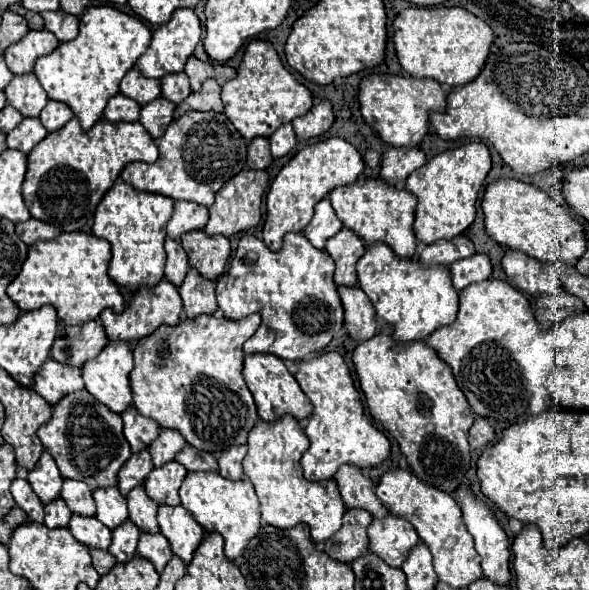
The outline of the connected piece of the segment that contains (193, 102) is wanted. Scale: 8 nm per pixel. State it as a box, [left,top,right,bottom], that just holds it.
[174,78,224,118]

